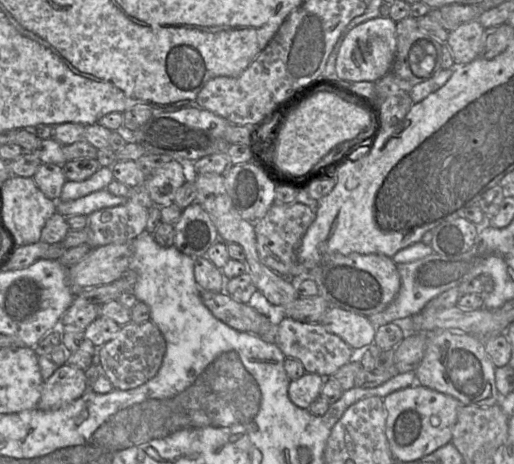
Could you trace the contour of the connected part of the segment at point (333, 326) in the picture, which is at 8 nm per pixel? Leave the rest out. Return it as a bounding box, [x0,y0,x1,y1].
[319,307,376,350]

